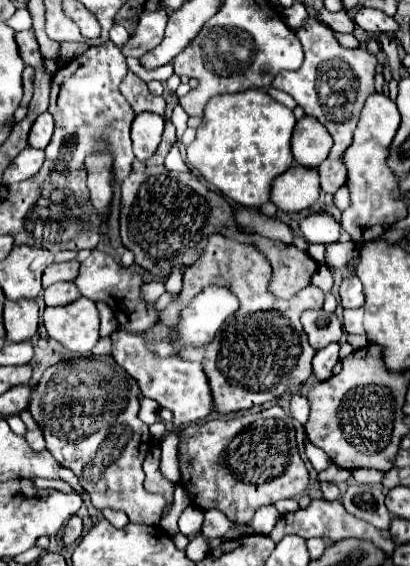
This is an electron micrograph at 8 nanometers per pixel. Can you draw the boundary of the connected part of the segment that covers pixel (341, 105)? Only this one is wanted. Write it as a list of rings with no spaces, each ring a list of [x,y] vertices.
[[[308,17],[308,23],[304,23],[304,27],[298,27],[294,33],[304,47],[306,59],[300,69],[278,73],[272,87],[292,95],[296,103],[306,111],[306,115],[314,115],[332,135],[334,139],[332,151],[318,165],[318,173],[320,173],[322,191],[334,195],[340,187],[346,185],[346,167],[342,163],[342,153],[346,151],[348,143],[352,143],[352,135],[360,119],[360,111],[364,107],[366,97],[376,91],[374,69],[378,61],[372,53],[368,53],[362,47],[360,49],[342,47],[334,31],[326,27],[322,21],[318,21],[316,17]]]

